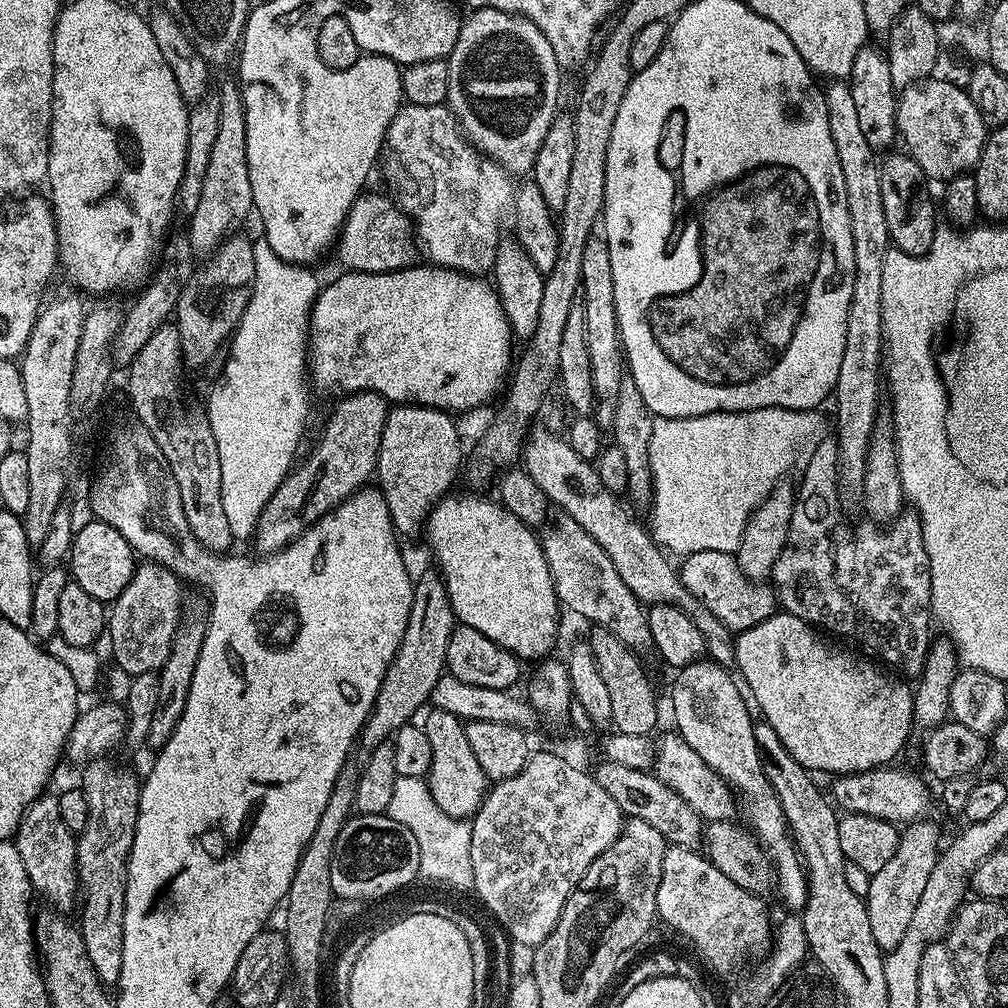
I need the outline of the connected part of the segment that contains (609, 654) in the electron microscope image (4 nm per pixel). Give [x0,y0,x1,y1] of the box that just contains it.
[586,628,656,737]

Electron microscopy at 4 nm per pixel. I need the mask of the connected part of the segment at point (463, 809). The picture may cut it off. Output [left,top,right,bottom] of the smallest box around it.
[422,708,490,818]

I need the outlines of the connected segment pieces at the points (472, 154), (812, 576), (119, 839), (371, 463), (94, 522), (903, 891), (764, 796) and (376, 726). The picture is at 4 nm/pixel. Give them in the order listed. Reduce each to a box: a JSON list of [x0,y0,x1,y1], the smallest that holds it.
[[386,103,558,276],[771,438,926,677],[76,758,140,986],[254,392,390,554],[70,518,138,602],[866,823,940,950],[672,658,808,910],[359,571,457,750]]

